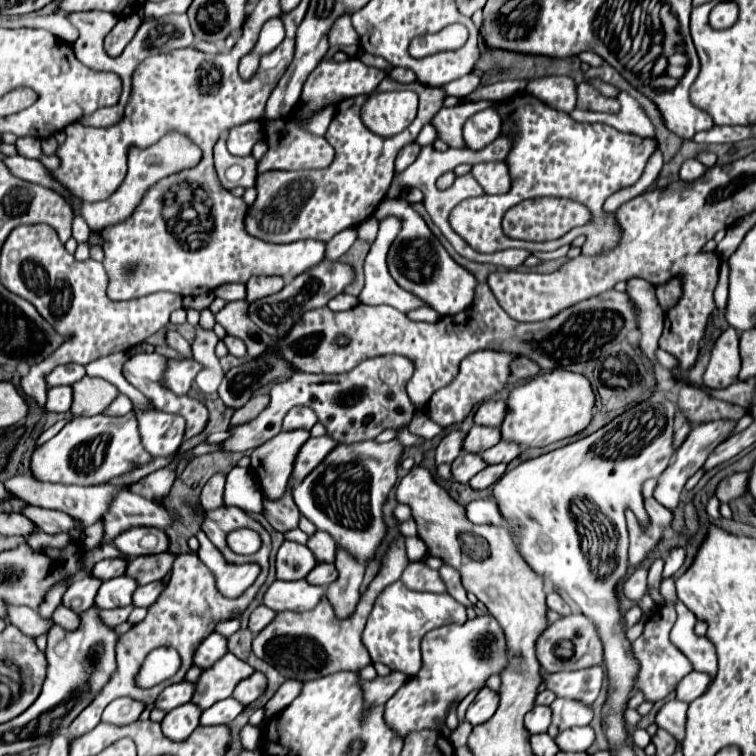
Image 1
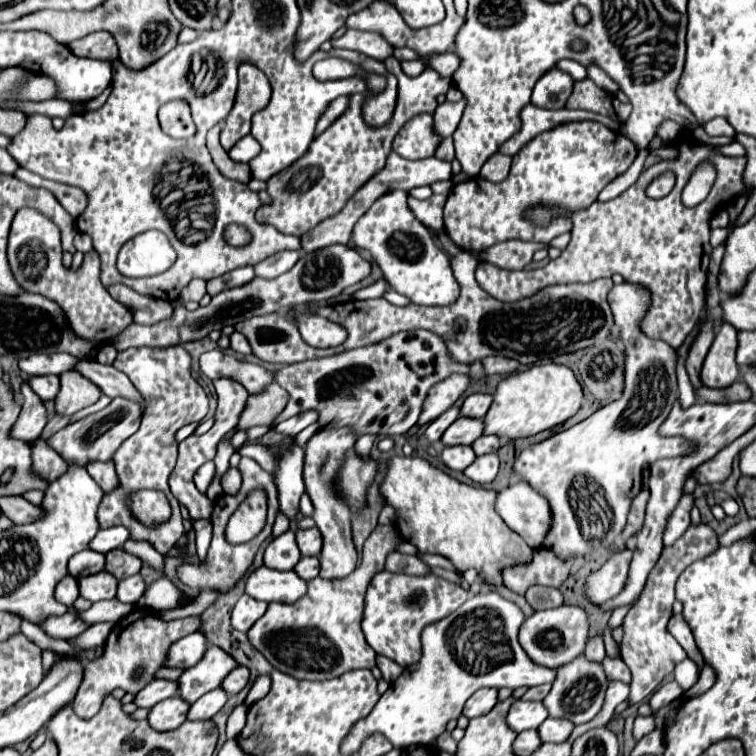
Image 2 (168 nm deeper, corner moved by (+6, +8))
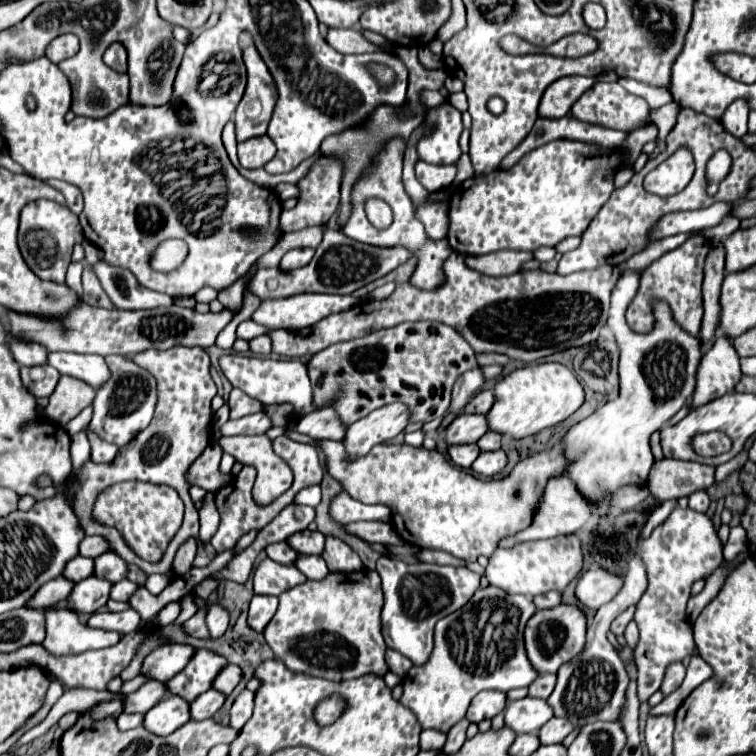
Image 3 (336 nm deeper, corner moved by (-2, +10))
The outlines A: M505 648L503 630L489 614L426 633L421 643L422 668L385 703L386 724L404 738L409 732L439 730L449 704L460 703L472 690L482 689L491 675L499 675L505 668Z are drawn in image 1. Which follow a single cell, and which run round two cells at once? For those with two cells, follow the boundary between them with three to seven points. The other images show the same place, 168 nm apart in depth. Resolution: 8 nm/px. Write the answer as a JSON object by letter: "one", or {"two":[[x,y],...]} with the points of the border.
{"A":"one"}

